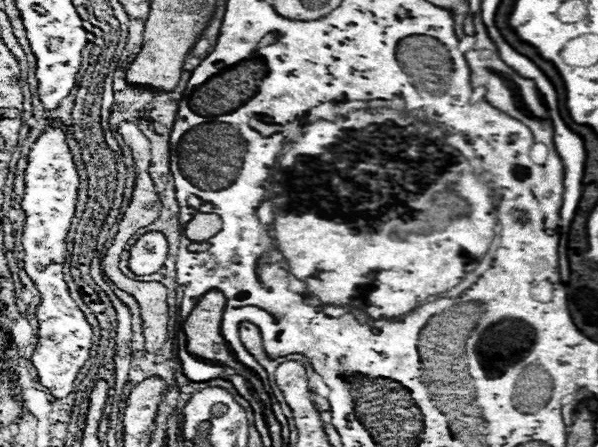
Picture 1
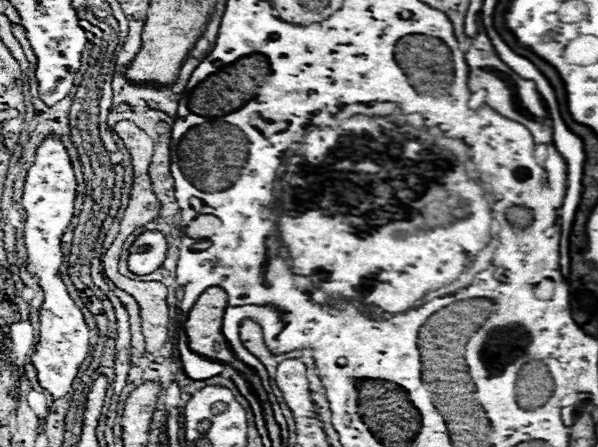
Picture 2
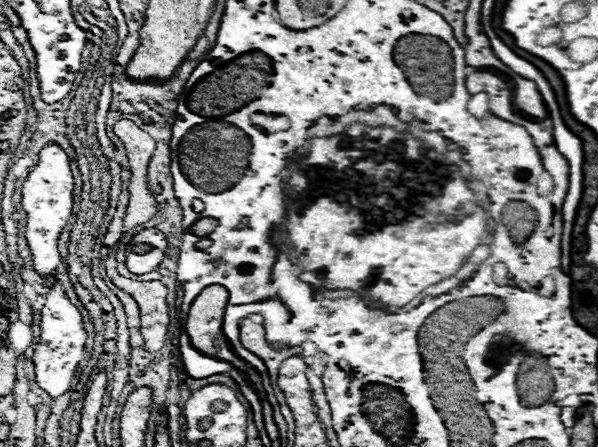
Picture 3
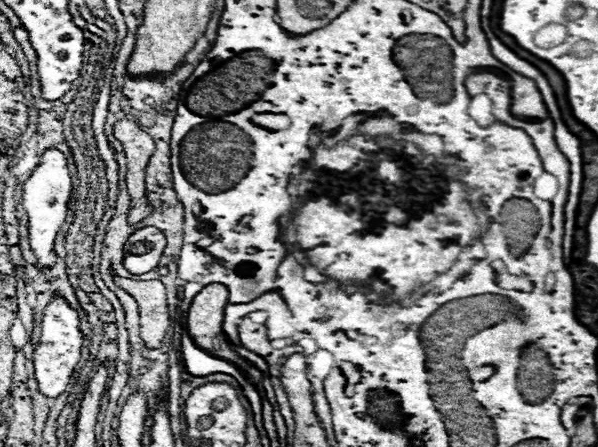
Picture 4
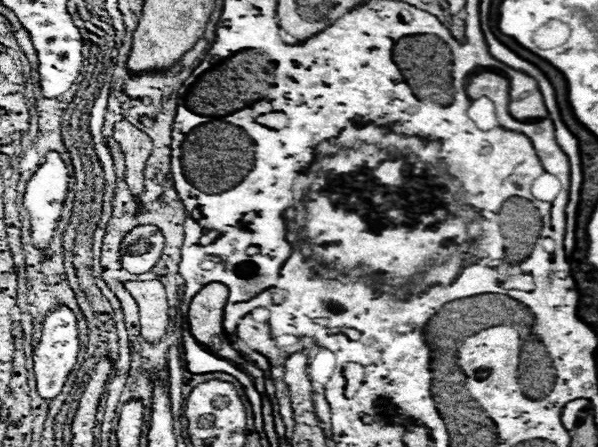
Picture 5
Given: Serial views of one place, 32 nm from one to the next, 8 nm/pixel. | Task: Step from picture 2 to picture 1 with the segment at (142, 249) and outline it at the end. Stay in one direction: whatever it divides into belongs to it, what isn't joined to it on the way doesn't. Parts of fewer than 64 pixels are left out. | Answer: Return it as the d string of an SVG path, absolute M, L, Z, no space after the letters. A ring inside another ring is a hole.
M148 232L130 250L130 270L138 276L158 272L168 258L168 240L160 232Z

